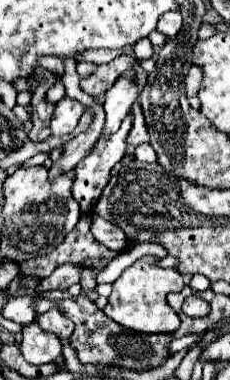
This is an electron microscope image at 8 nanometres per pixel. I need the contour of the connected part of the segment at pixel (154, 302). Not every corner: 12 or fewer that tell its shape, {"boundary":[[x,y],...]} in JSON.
{"boundary":[[153,256],[113,282],[103,312],[127,330],[169,334],[181,318],[167,294],[185,280]]}

